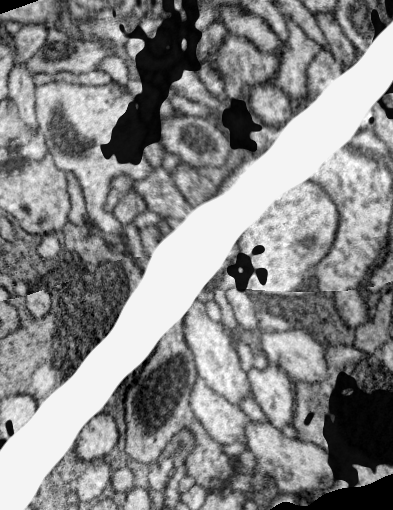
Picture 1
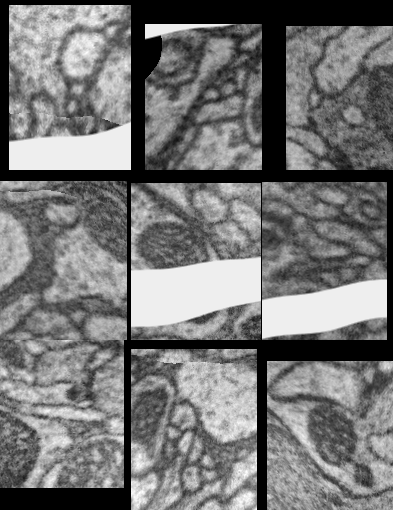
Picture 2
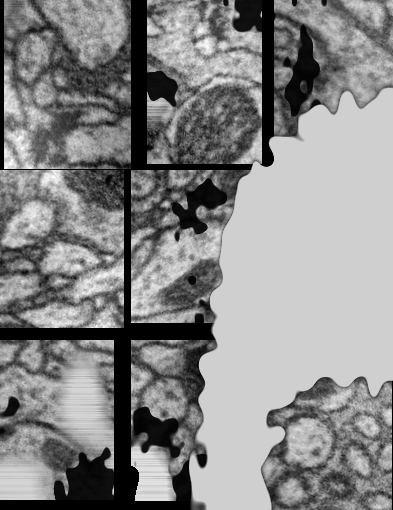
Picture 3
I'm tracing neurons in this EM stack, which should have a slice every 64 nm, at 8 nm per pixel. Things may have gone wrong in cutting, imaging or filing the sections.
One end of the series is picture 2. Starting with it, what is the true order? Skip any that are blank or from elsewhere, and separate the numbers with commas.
2, 3, 1

